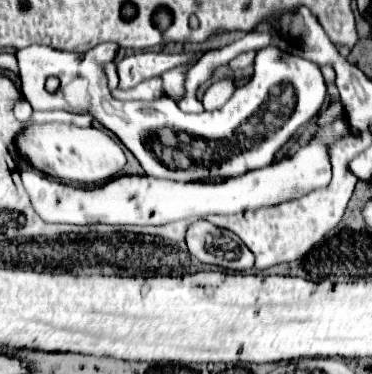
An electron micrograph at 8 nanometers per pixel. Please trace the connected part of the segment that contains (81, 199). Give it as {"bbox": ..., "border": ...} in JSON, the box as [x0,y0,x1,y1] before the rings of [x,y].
{"bbox":[21,111,351,225],"border":[[[343,111],[333,123],[317,127],[311,141],[301,147],[295,155],[275,161],[263,169],[247,171],[239,177],[217,181],[217,183],[179,183],[157,179],[149,175],[123,175],[107,181],[93,189],[81,189],[51,181],[37,171],[21,171],[23,187],[31,199],[35,213],[47,223],[107,223],[107,225],[167,225],[173,221],[207,217],[207,215],[237,215],[239,211],[255,211],[263,207],[275,207],[279,203],[301,199],[303,195],[325,187],[331,181],[329,147],[347,137],[351,131],[347,113]]]}

